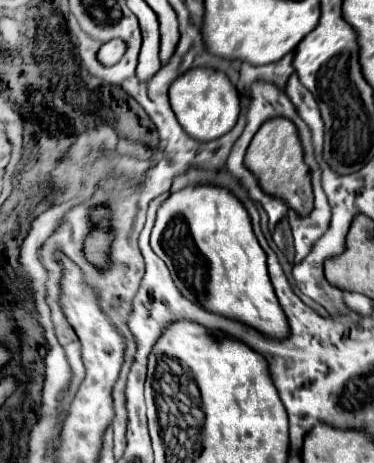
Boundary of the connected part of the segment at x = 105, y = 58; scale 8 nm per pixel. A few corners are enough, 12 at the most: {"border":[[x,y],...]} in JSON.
{"border":[[118,38],[102,44],[98,62],[112,66],[126,52],[126,44]]}

